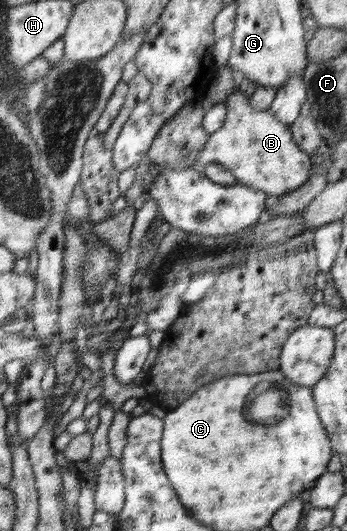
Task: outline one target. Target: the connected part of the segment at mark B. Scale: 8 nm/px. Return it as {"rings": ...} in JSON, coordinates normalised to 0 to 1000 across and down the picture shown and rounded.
{"rings":[[[666,173],[648,188],[654,218],[637,241],[602,254],[579,290],[550,307],[550,318],[585,322],[591,309],[643,309],[683,343],[752,358],[769,367],[810,369],[873,350],[890,337],[896,294],[844,267],[836,235],[804,228],[778,207],[735,207],[700,173]]]}

